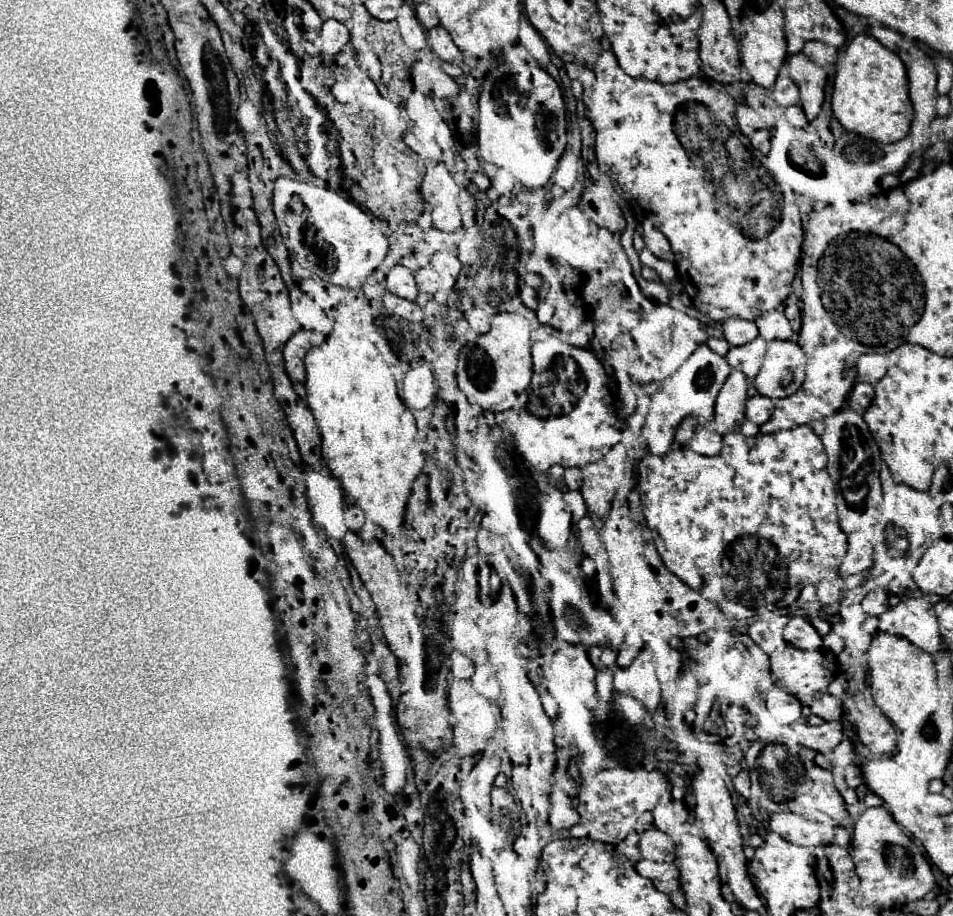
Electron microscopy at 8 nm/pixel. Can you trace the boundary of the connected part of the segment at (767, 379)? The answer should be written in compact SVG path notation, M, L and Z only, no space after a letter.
M769 340L753 386L763 396L785 398L803 386L805 366L807 354L799 344L791 340Z

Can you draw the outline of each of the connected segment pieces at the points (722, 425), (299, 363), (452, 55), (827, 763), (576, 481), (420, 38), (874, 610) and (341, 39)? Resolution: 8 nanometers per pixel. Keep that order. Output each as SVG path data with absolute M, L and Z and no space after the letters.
M731 370L725 384L721 386L715 402L715 428L725 434L737 430L745 420L745 402L747 402L747 378L739 370Z
M299 328L291 338L287 338L287 342L283 344L283 360L285 360L287 374L291 380L297 380L297 382L305 380L303 356L311 346L321 344L323 338L325 338L325 334L307 330L307 328Z
M435 26L427 30L427 44L441 62L457 64L459 58L463 56L463 52L453 44L453 40L449 38L449 32L443 26Z
M843 740L835 750L833 750L833 758L831 760L827 760L827 758L823 758L823 756L817 756L815 758L815 762L819 764L819 766L823 766L823 768L829 768L829 770L833 770L833 768L845 768L849 762L855 762L857 758L855 758L855 754L853 754L853 744L849 742L849 740Z
M567 468L563 474L563 482L569 490L579 490L581 488L581 472L577 468Z
M403 4L397 14L397 24L399 24L399 36L409 48L425 48L425 30L421 22L415 18L415 12L409 4Z
M873 590L869 592L863 602L861 602L861 608L867 616L873 616L873 618L879 618L881 614L887 612L887 592L885 590Z
M325 20L321 32L315 40L315 46L325 54L337 54L349 42L349 30L337 20Z

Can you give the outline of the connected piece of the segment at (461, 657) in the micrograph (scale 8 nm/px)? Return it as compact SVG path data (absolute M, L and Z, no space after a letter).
M451 650L449 652L449 668L455 678L469 678L473 674L473 660L457 650Z

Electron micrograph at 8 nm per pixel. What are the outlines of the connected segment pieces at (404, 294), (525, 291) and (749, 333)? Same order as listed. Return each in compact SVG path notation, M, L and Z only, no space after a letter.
M397 264L393 266L387 276L385 276L385 288L391 292L391 294L397 294L401 298L407 298L407 300L415 300L415 296L419 294L417 286L415 286L415 280L413 280L413 272L407 270L403 264Z
M521 286L521 290L519 290L519 298L521 298L521 302L523 302L527 308L531 308L531 310L537 308L537 292L535 292L533 288L529 288L529 286Z
M727 318L723 322L723 338L731 346L741 346L751 342L757 336L757 326L751 320L741 320L741 318Z

